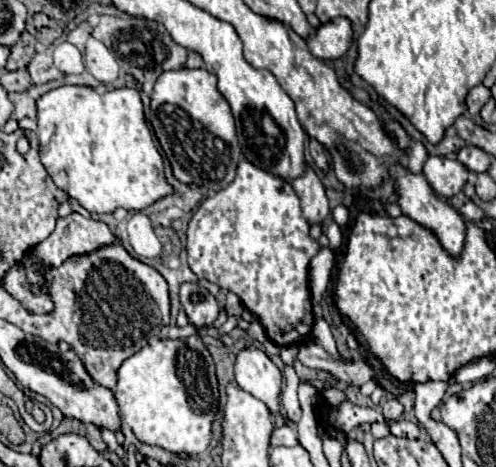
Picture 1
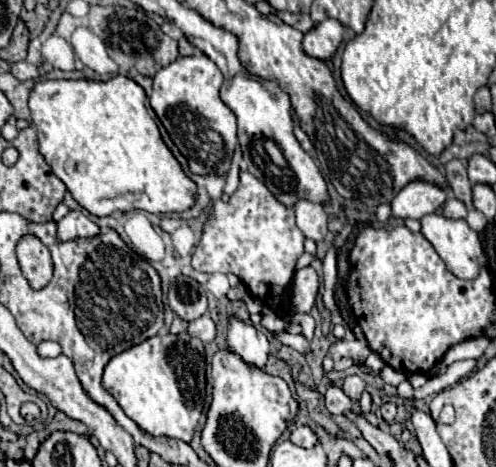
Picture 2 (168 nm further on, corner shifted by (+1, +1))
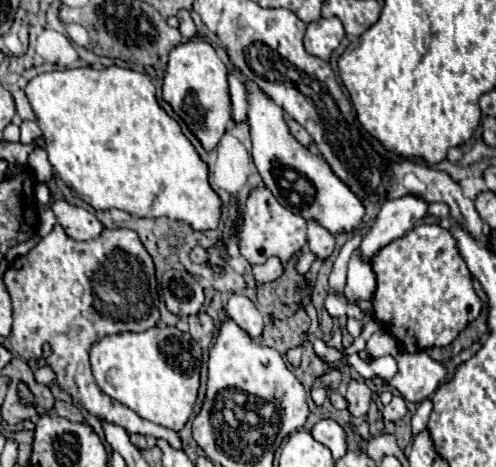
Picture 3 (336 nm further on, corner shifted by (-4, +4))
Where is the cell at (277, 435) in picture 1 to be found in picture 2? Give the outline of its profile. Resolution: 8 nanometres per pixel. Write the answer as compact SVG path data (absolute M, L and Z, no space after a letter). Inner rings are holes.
M295 427L289 435L289 441L295 445L301 445L301 447L313 447L313 445L317 445L319 439L309 427Z

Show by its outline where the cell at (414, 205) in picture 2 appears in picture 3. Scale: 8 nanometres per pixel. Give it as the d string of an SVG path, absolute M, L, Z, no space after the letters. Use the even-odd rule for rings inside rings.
M418 196L386 200L376 220L372 222L372 228L360 242L358 250L364 262L370 262L378 250L388 246L396 238L402 238L410 228L414 228L426 216L426 208L428 204Z

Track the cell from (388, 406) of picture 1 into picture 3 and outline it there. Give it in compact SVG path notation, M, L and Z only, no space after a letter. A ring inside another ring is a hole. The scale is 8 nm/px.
M394 395L392 402L383 408L383 419L392 422L398 422L400 418L403 418L407 413L407 407L405 399L401 395Z

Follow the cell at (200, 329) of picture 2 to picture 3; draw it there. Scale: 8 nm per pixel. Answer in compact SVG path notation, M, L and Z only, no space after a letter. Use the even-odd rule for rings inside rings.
M200 310L198 314L190 316L188 324L190 324L192 340L200 348L208 348L210 342L212 342L212 338L214 338L214 334L216 334L216 326L214 326L214 320L206 314L206 310Z

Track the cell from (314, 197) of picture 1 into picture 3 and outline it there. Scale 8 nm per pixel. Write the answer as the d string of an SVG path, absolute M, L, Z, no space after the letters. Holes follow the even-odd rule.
M308 222L308 246L310 246L310 252L316 254L316 260L326 260L332 252L334 252L334 236L324 230L320 224L316 222Z

